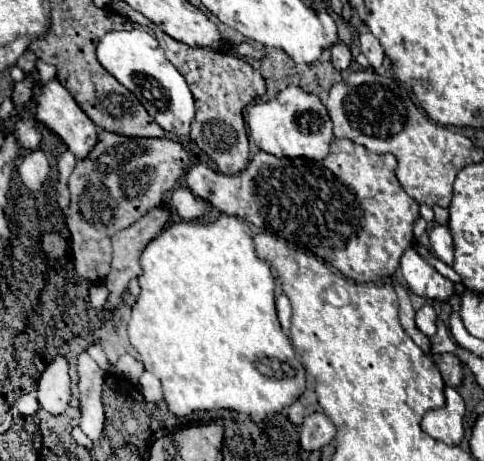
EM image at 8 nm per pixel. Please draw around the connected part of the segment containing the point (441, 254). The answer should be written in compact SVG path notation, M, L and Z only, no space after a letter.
M436 224L436 226L430 230L430 246L432 246L434 254L436 254L442 262L452 264L452 260L454 260L454 246L452 246L452 236L450 236L448 226Z

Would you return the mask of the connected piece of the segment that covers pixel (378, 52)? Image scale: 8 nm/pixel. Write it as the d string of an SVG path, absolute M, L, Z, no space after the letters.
M366 26L360 28L360 44L362 44L362 52L366 54L372 68L380 68L382 60L384 60L384 50L382 50L380 42L370 34L370 30Z

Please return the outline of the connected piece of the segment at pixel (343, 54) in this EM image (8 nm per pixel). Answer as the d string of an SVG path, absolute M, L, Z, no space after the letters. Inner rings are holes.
M336 42L332 46L332 62L338 70L346 70L350 66L352 56L350 56L350 48L344 42Z

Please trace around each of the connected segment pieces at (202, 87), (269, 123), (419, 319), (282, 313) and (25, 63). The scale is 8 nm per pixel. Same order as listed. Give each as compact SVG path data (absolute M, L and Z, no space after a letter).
M154 26L154 34L166 52L166 58L176 66L176 70L186 78L194 102L196 102L196 118L192 122L190 138L216 162L220 164L222 174L238 174L248 166L250 148L248 136L244 128L242 108L258 96L266 94L266 84L260 70L252 68L248 62L234 58L230 54L218 54L206 48L190 48L182 42L176 42L162 30Z
M288 84L272 100L250 104L246 122L248 122L248 130L250 130L250 136L254 138L256 146L278 158L302 156L302 158L310 158L310 160L322 160L330 152L330 142L334 138L332 120L328 116L326 106L322 104L322 100L316 94L306 92L294 84Z
M422 306L416 312L416 328L428 338L436 334L436 312L432 306Z
M284 294L276 296L276 312L278 312L278 322L280 322L282 330L288 332L288 324L290 324L290 302L288 302L288 298Z
M26 50L26 52L18 58L16 66L18 66L20 70L24 70L24 72L32 72L32 70L36 68L36 56L34 56L34 52Z

